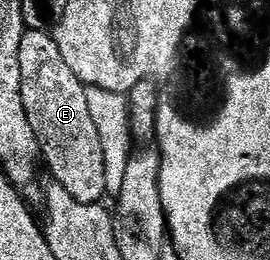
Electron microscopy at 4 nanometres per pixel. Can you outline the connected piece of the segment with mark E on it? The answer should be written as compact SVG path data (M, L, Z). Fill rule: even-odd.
M26 30L20 40L20 92L32 132L36 132L41 161L50 169L55 183L80 204L98 204L107 197L105 156L92 111L88 109L86 87L68 68L53 33Z

